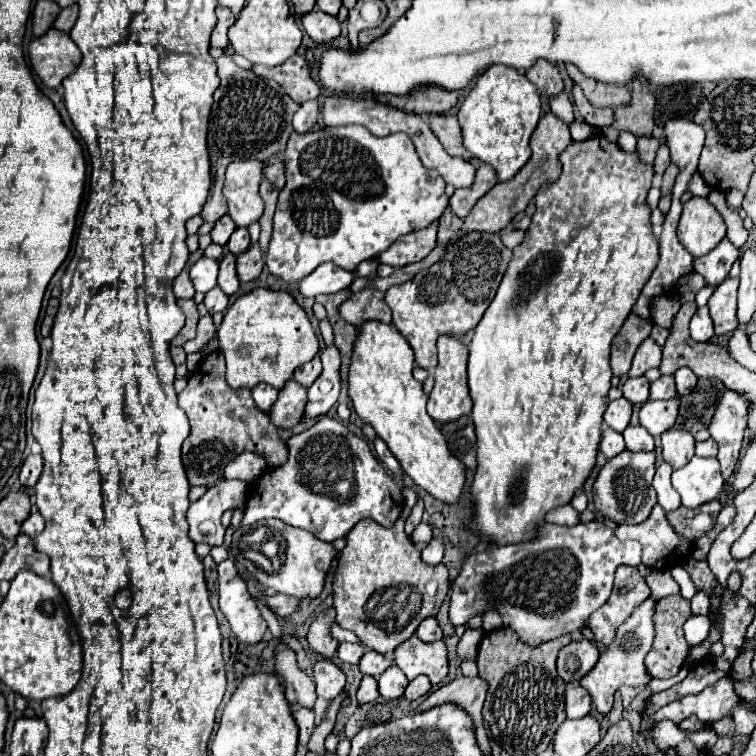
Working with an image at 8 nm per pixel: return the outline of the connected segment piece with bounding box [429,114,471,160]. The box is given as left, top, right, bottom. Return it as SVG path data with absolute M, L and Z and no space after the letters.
M431 114L429 124L431 124L433 134L439 138L443 148L451 156L471 160L471 152L461 142L461 126L457 122L457 116L453 116L453 114Z

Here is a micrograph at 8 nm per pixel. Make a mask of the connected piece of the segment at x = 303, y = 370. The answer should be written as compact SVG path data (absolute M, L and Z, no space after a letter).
M315 356L311 362L303 364L299 370L295 370L293 380L297 380L301 386L311 386L319 374L321 374L321 360L319 360L319 356Z

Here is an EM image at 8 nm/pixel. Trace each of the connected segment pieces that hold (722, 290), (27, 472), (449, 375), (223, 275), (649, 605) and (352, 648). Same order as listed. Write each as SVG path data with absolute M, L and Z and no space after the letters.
M727 278L723 284L719 284L709 298L709 312L715 324L715 334L723 336L737 328L737 278Z
M31 454L27 456L27 460L23 462L21 466L21 474L19 474L19 480L25 488L33 488L41 476L41 470L43 470L43 458L41 454Z
M441 336L437 342L439 348L439 364L435 370L435 386L431 390L429 396L429 416L437 422L437 424L447 424L447 422L455 422L461 416L469 414L473 408L471 396L469 396L469 386L467 386L467 356L469 350L463 342L459 342L457 338L451 336Z
M229 252L221 258L221 268L219 268L219 288L225 294L235 294L239 290L239 278L235 272L235 256Z
M647 598L643 604L639 604L633 610L633 614L627 618L627 622L623 622L623 626L619 626L619 630L615 634L615 642L611 642L611 646L605 646L605 650L601 652L599 662L593 666L593 670L581 678L581 686L591 694L593 706L601 716L605 716L611 710L613 694L619 686L623 686L623 684L647 686L647 682L651 680L651 676L645 670L643 660L649 654L649 650L653 646L653 638L655 638L653 614L655 614L655 600Z
M343 642L339 644L339 650L337 650L337 656L341 658L341 662L347 662L347 664L359 664L361 656L367 652L367 648L363 644L349 644L349 642Z

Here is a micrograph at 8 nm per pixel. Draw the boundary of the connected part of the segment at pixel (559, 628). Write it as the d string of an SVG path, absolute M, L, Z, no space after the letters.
M591 520L587 524L579 522L575 526L539 524L537 536L533 540L493 546L483 552L471 552L469 556L465 556L461 570L453 580L449 620L453 622L453 626L461 626L467 624L467 620L475 614L483 614L485 610L491 610L495 606L495 610L503 618L503 626L517 632L525 644L539 646L557 636L579 632L591 612L607 602L613 590L613 574L621 564L641 564L641 546L635 540L619 540L613 530L599 520Z

